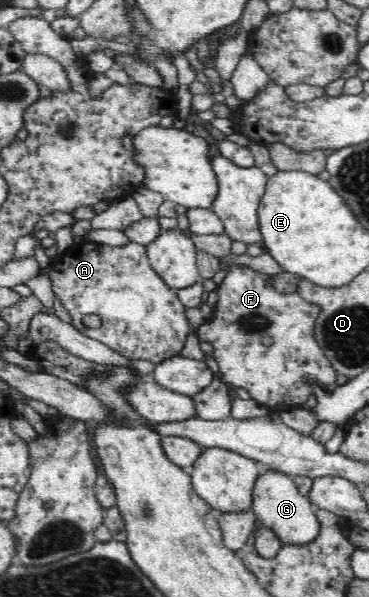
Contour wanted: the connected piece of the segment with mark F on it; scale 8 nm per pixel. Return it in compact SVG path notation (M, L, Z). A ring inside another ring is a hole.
M232 266L226 281L219 285L216 315L200 331L200 339L214 345L214 359L218 363L220 377L224 383L244 387L260 404L271 409L287 411L300 407L308 401L310 395L316 395L318 389L334 391L338 387L337 372L332 369L328 357L320 346L313 341L314 321L318 321L319 309L300 297L296 292L284 293L268 284L268 276L247 266ZM264 337L270 337L272 343L264 345Z

